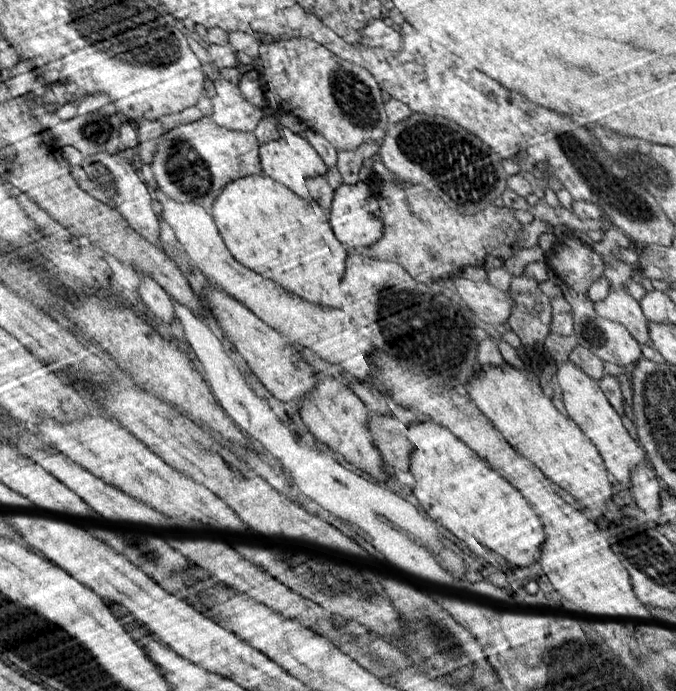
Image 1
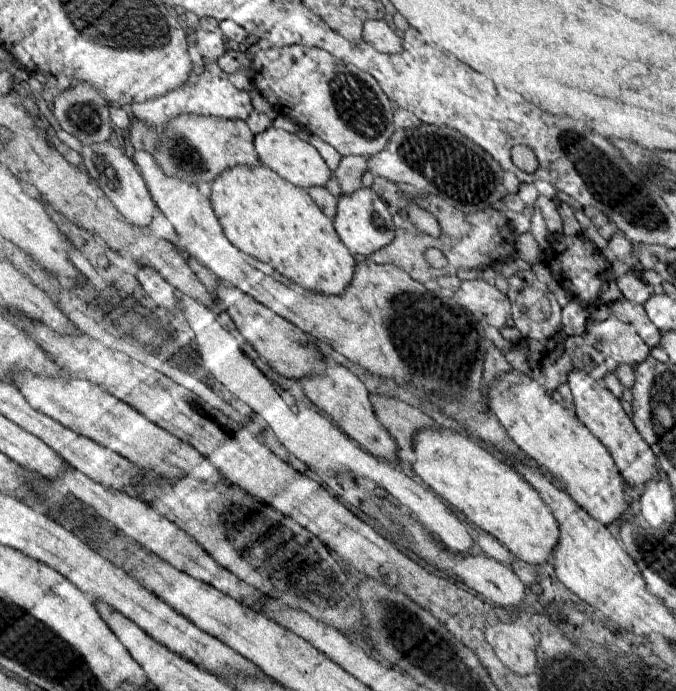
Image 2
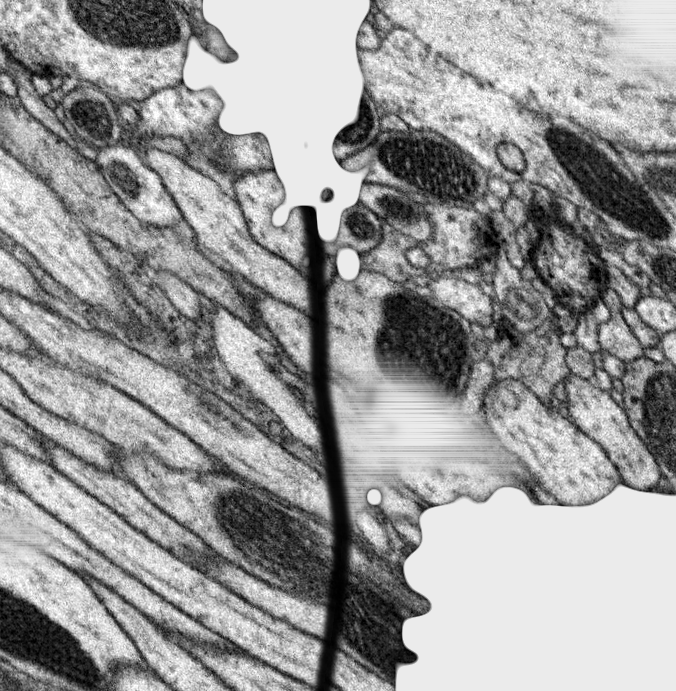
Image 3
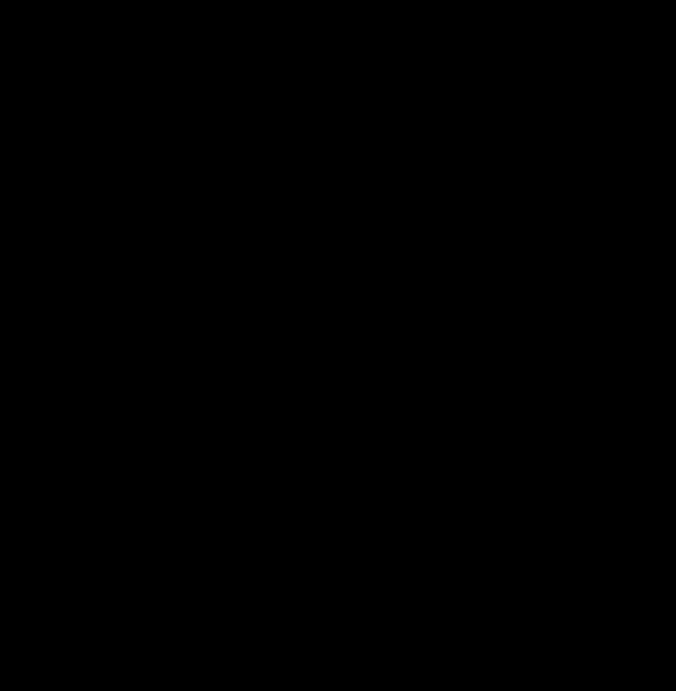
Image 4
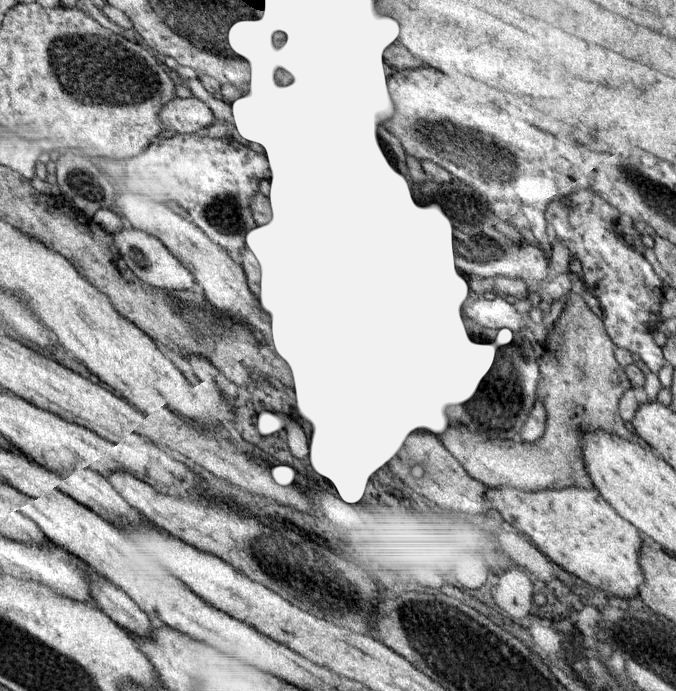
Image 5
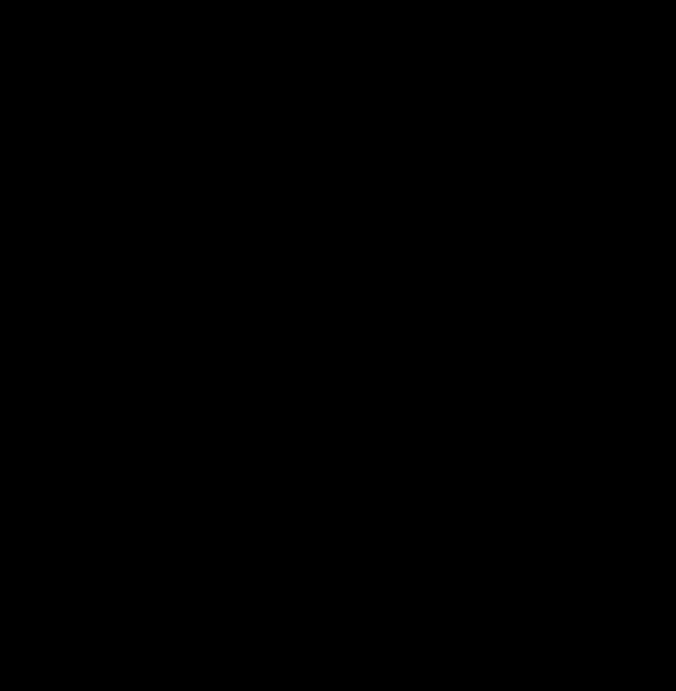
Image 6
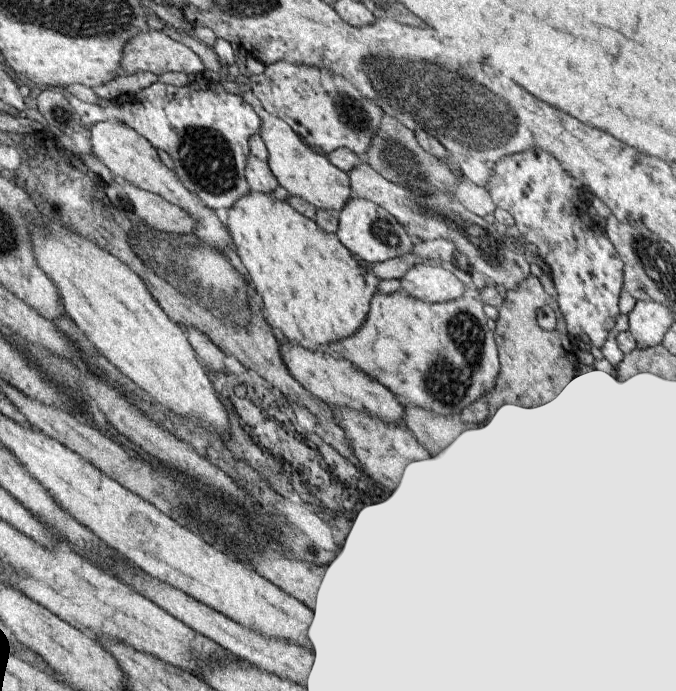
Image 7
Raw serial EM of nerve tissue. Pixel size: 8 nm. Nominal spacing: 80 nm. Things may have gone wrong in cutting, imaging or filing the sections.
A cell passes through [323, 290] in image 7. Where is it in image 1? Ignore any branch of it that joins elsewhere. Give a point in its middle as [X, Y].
[272, 230]

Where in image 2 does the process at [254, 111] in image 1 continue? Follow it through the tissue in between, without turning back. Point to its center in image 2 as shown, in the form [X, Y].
[214, 95]

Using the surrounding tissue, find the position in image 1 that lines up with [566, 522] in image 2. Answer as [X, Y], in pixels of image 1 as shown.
[559, 528]

